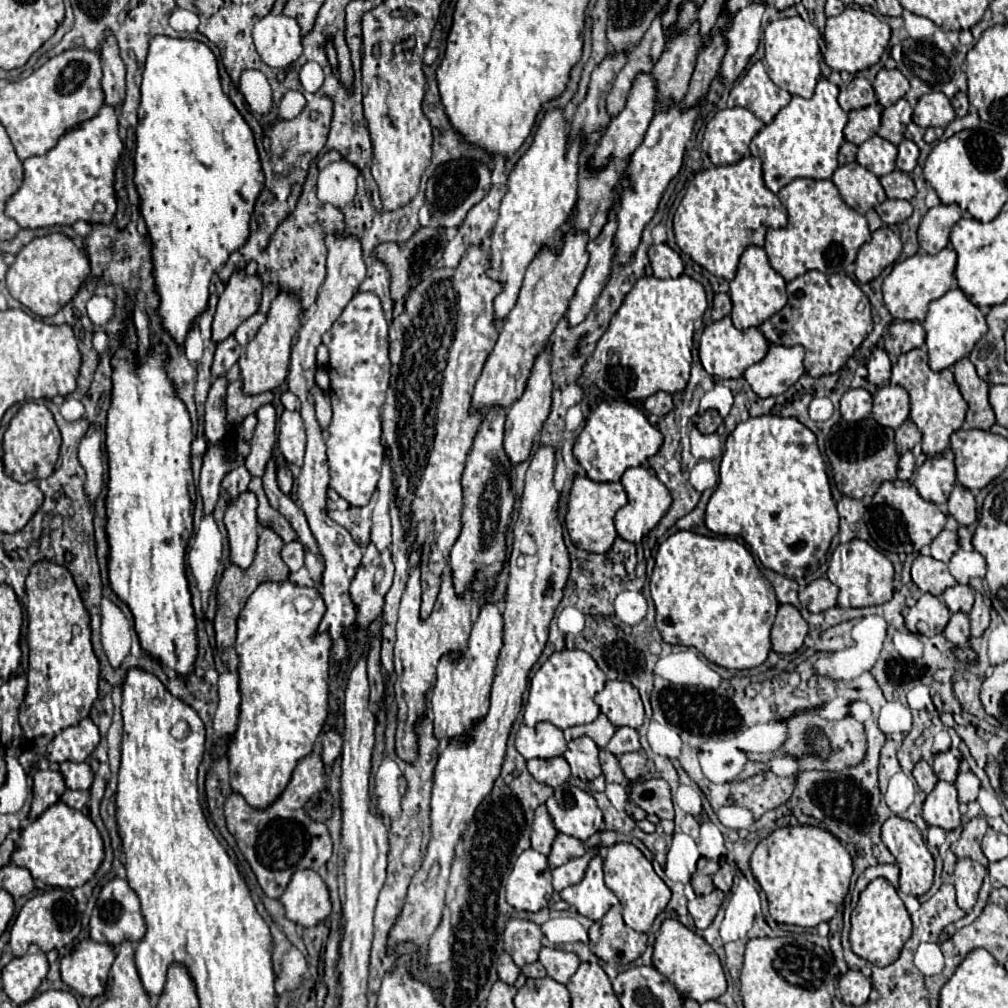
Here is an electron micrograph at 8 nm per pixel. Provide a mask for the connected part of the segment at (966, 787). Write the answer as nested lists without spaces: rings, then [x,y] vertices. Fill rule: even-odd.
[[[959,772],[957,780],[955,780],[955,788],[959,794],[959,802],[971,802],[977,798],[977,792],[981,786],[973,772]]]

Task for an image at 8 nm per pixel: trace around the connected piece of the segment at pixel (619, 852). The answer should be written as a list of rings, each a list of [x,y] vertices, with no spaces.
[[[621,842],[607,850],[603,856],[603,870],[605,870],[605,884],[615,892],[623,906],[623,920],[629,928],[637,932],[647,932],[655,920],[655,916],[665,910],[667,902],[671,900],[671,890],[667,884],[655,874],[651,862],[643,856],[639,848],[633,844]]]

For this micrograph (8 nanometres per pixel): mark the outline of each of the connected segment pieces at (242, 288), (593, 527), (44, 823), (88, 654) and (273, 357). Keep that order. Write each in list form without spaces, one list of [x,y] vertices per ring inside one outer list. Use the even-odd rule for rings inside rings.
[[[237,270],[229,278],[225,292],[219,296],[217,312],[213,318],[213,342],[215,344],[233,336],[237,326],[259,310],[261,290],[263,290],[263,282],[257,274],[245,276],[243,270]]]
[[[577,476],[571,486],[567,516],[565,516],[565,526],[571,536],[571,542],[581,550],[605,554],[613,546],[613,540],[617,538],[617,532],[613,526],[613,516],[625,504],[627,504],[627,492],[621,482],[601,484],[601,482],[593,482],[587,476]]]
[[[65,802],[49,806],[33,824],[21,830],[13,862],[27,868],[35,880],[55,888],[77,888],[91,880],[105,858],[103,840],[89,816],[69,808]]]
[[[41,560],[33,564],[25,586],[29,618],[29,686],[19,708],[19,724],[31,750],[43,754],[47,744],[61,730],[89,716],[97,698],[99,660],[91,646],[91,618],[71,572],[51,560]]]
[[[279,292],[279,296],[271,302],[271,310],[267,314],[267,320],[261,324],[255,338],[243,348],[243,354],[239,358],[243,392],[247,396],[261,394],[267,390],[275,390],[279,384],[285,382],[287,370],[289,370],[291,340],[299,328],[299,314],[301,314],[301,308],[299,308],[297,298],[293,294]]]

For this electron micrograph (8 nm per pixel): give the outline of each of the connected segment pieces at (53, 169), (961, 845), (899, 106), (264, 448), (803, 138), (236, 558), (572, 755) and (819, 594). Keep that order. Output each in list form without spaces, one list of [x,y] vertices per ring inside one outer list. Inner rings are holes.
[[[103,106],[101,112],[65,132],[57,146],[43,156],[33,156],[23,162],[25,180],[23,186],[9,198],[5,214],[21,228],[43,226],[71,226],[77,220],[85,222],[109,222],[115,216],[115,168],[119,164],[123,144],[117,134],[117,112],[111,106]],[[95,202],[105,204],[105,212],[95,212]]]
[[[983,816],[979,818],[973,818],[965,824],[959,840],[955,844],[951,844],[951,852],[957,856],[957,858],[971,858],[975,862],[981,862],[981,864],[989,864],[981,852],[981,838],[987,830],[987,820]]]
[[[901,98],[899,102],[895,102],[893,106],[889,106],[881,112],[881,126],[879,126],[877,134],[897,146],[903,140],[903,132],[905,132],[907,124],[911,122],[911,114],[913,114],[913,108],[909,106],[909,102],[905,98]]]
[[[265,404],[257,410],[257,428],[251,440],[251,454],[245,460],[245,468],[251,476],[261,476],[265,472],[265,464],[271,458],[271,450],[275,446],[275,408]]]
[[[821,78],[817,82],[815,94],[805,100],[793,96],[791,102],[779,110],[771,124],[767,124],[753,140],[751,154],[763,160],[763,178],[771,192],[779,192],[795,178],[827,180],[837,170],[837,152],[843,138],[843,128],[847,124],[847,114],[837,104],[839,88],[829,80]]]
[[[251,492],[241,494],[225,512],[231,564],[247,570],[257,550],[257,498]]]
[[[589,736],[571,740],[567,746],[567,752],[565,752],[565,760],[571,766],[571,774],[585,782],[591,782],[597,776],[601,776],[597,752],[599,752],[599,748],[595,746],[595,742]]]
[[[817,578],[799,594],[799,602],[809,612],[823,612],[837,606],[837,594],[839,588],[829,578]]]

